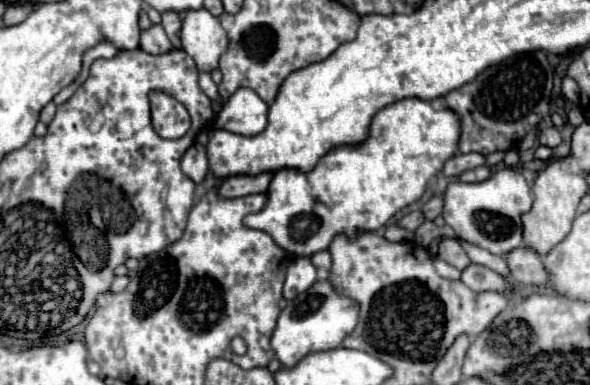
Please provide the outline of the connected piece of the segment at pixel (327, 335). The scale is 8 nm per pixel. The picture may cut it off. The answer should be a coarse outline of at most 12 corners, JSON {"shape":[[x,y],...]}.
{"shape":[[316,282],[280,312],[270,338],[284,368],[338,348],[356,302]]}

